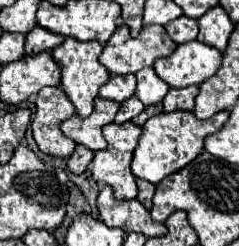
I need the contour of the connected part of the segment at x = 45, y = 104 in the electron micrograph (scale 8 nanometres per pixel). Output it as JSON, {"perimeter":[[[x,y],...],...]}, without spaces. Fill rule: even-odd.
{"perimeter":[[[43,88],[35,100],[37,112],[31,122],[33,138],[43,154],[55,158],[69,158],[75,150],[75,142],[65,138],[61,132],[61,122],[75,114],[75,106],[65,96],[65,92],[57,88]]]}

